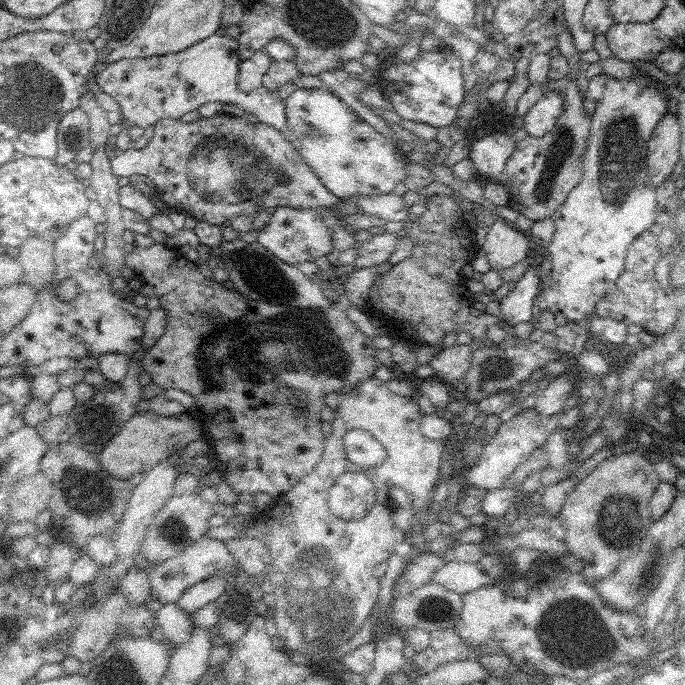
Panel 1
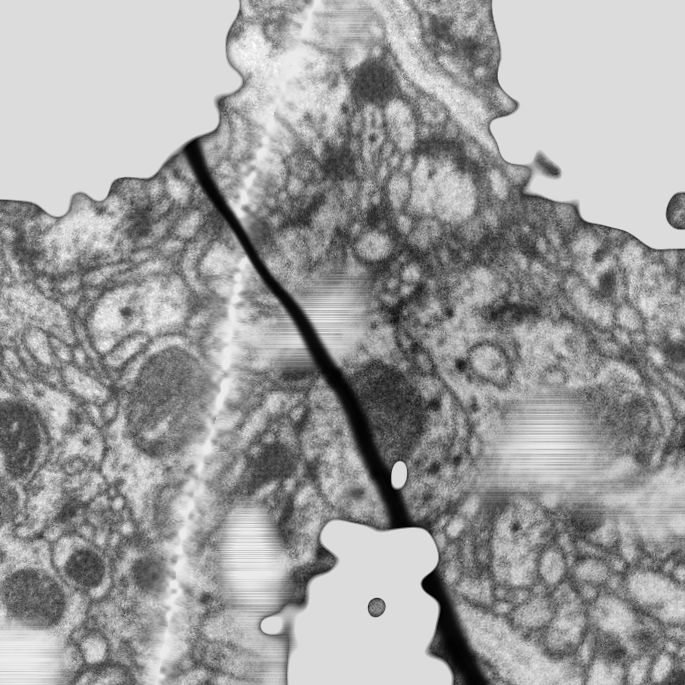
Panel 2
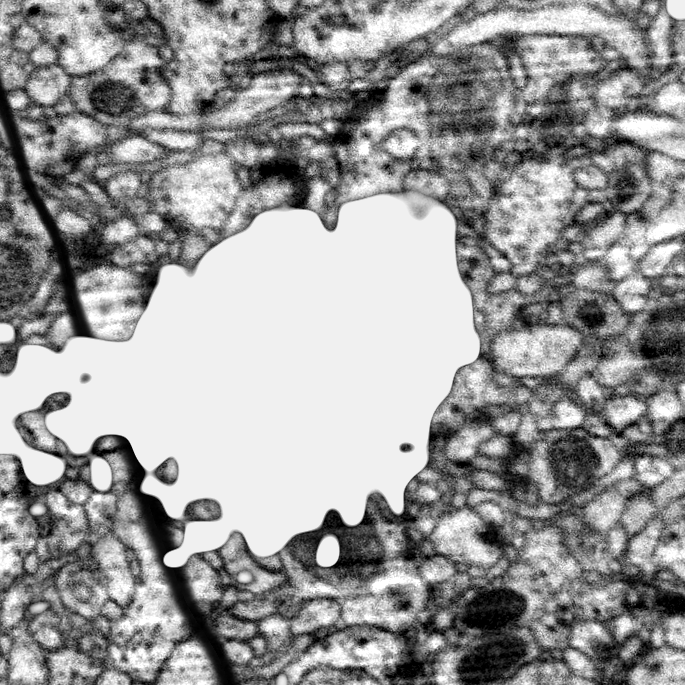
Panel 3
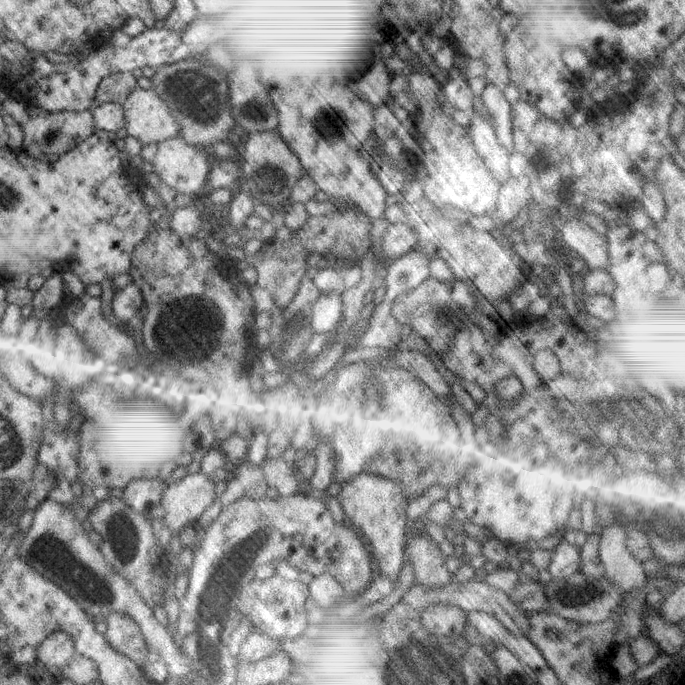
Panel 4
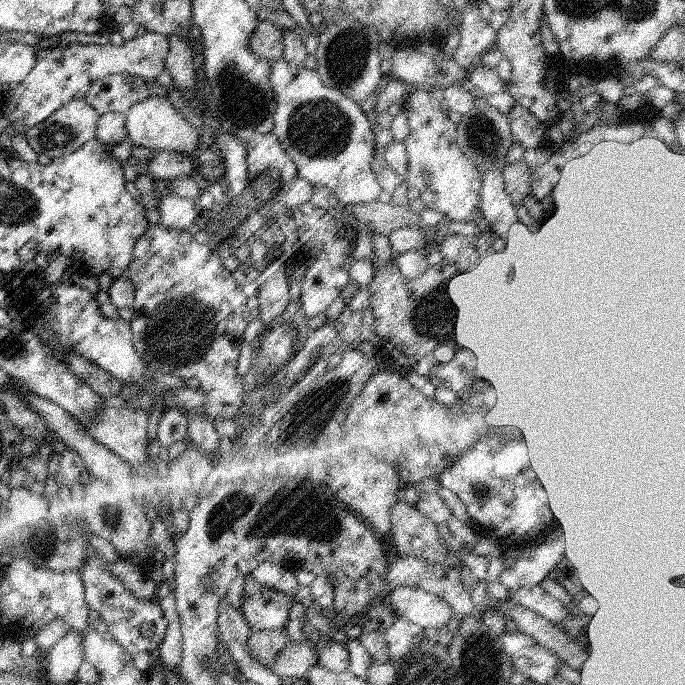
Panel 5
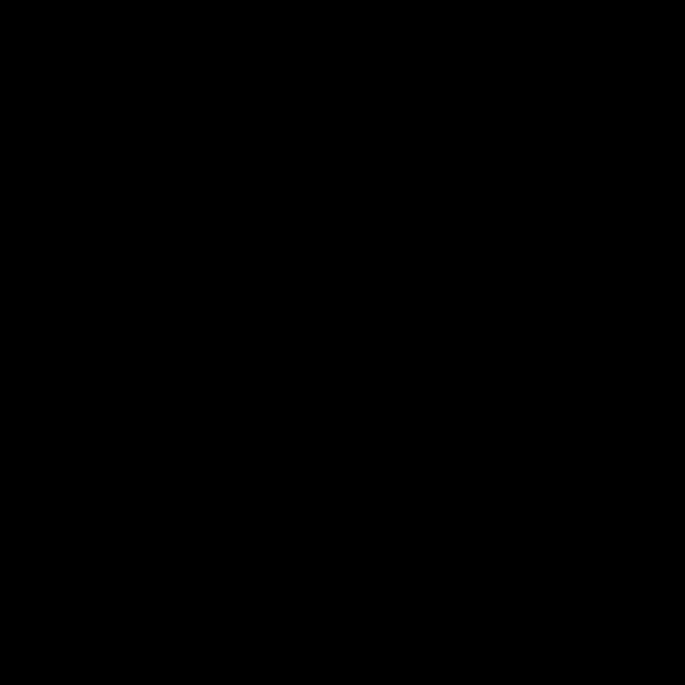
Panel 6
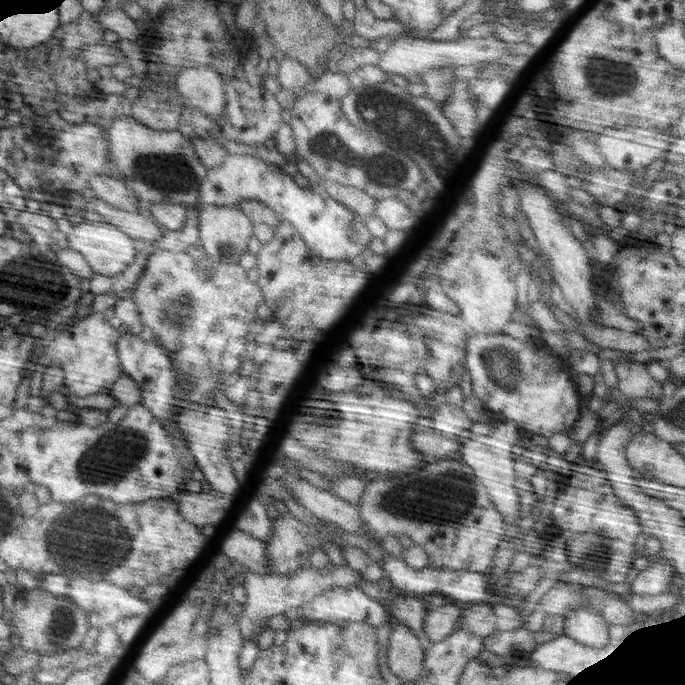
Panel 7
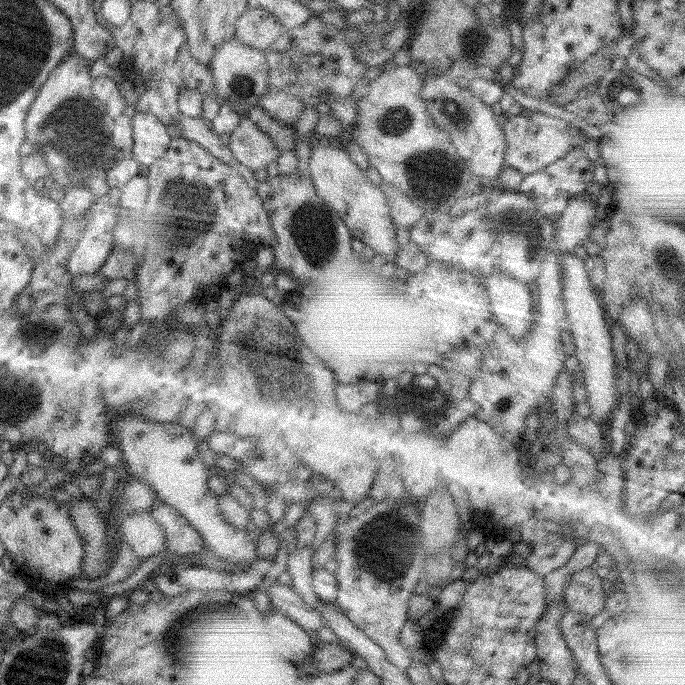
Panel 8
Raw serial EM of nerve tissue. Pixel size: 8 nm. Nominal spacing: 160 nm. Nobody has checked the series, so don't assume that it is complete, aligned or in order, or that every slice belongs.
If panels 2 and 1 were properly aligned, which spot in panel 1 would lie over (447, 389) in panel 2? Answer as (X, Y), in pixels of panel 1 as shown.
(322, 444)

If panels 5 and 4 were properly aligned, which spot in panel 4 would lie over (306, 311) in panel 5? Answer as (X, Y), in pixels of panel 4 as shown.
(307, 307)

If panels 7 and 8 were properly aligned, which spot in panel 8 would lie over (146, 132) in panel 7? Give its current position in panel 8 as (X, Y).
(235, 41)

